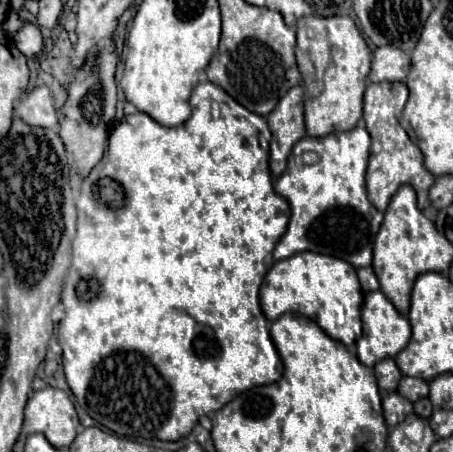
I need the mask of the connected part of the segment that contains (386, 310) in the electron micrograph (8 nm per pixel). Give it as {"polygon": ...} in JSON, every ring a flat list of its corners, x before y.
{"polygon":[[372,291,366,295,366,301,362,306,362,336,356,342,356,353,358,359,366,365,366,367,374,367,380,359,386,357,396,357,410,341,410,323,404,315,400,315,394,305,380,293,380,291]]}

